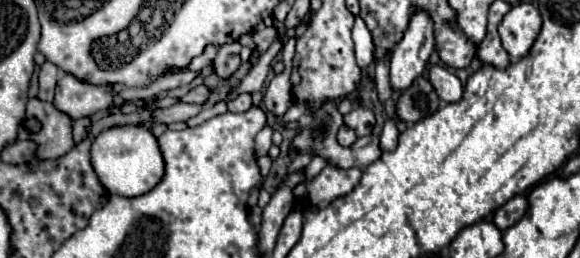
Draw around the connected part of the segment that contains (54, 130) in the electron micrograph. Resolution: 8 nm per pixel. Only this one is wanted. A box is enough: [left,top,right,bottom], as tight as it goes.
[18,99,72,161]

